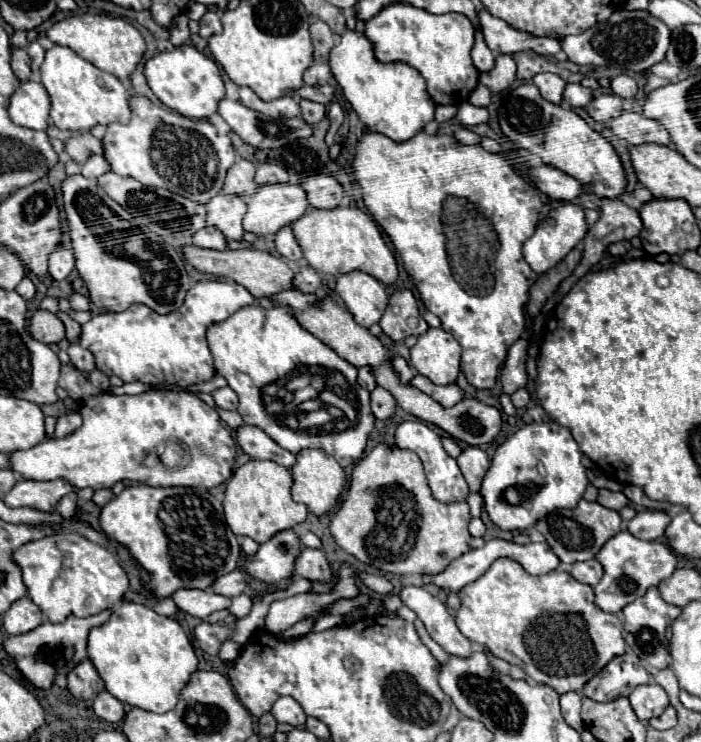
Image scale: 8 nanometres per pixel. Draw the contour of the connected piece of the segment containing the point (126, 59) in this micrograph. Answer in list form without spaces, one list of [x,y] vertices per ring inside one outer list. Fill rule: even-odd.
[[[81,14],[81,16],[65,18],[49,28],[47,38],[59,46],[71,48],[99,70],[117,76],[121,82],[129,80],[129,76],[135,72],[137,64],[145,54],[145,40],[135,26],[131,26],[123,18],[101,16],[101,14]]]

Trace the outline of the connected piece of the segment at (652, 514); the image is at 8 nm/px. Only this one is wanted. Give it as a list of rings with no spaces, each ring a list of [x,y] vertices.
[[[641,510],[637,512],[637,516],[633,520],[629,520],[627,530],[639,538],[639,540],[659,540],[663,538],[663,532],[669,524],[669,516],[665,512],[657,512],[657,510]]]

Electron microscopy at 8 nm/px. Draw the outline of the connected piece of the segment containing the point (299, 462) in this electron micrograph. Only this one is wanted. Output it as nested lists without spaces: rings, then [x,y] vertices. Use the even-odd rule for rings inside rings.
[[[301,450],[295,454],[295,464],[291,466],[291,476],[293,476],[293,486],[291,486],[291,498],[295,502],[301,502],[309,508],[309,512],[321,516],[327,510],[331,510],[337,504],[339,494],[345,488],[345,472],[343,468],[337,464],[337,460],[333,460],[333,456],[321,452],[321,450]]]

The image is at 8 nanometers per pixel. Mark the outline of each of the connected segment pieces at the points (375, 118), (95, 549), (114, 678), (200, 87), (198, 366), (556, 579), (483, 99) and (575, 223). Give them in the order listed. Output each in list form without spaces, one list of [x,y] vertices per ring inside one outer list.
[[[345,32],[339,38],[339,42],[331,50],[331,72],[367,132],[379,132],[379,134],[391,138],[393,142],[405,142],[405,140],[413,138],[417,132],[421,132],[427,122],[433,120],[435,104],[433,104],[433,100],[429,100],[429,94],[425,92],[425,80],[421,80],[421,74],[415,68],[409,68],[407,64],[377,62],[373,56],[373,44],[369,40],[365,40],[365,36],[361,32]]]
[[[61,532],[27,542],[13,552],[13,562],[21,568],[27,596],[39,606],[49,622],[61,622],[69,614],[99,614],[119,602],[129,588],[127,574],[113,554],[77,532]]]
[[[133,602],[113,606],[109,620],[89,632],[89,660],[105,682],[105,690],[117,700],[149,712],[167,712],[177,704],[181,688],[197,670],[195,650],[183,628],[151,608]]]
[[[193,44],[175,48],[173,52],[157,54],[145,64],[145,78],[155,96],[171,110],[197,120],[207,120],[217,112],[219,102],[225,98],[225,86],[219,66],[195,50]]]
[[[201,280],[191,286],[187,292],[187,298],[177,312],[171,312],[169,316],[157,316],[157,312],[145,308],[143,304],[133,304],[125,312],[113,314],[113,312],[103,312],[99,316],[93,316],[87,324],[83,324],[81,332],[81,346],[87,348],[95,356],[97,370],[101,370],[107,376],[119,376],[123,382],[147,382],[147,384],[197,384],[211,380],[215,376],[215,366],[213,366],[213,356],[207,346],[207,328],[213,326],[215,322],[221,322],[227,318],[225,310],[239,310],[245,306],[251,306],[255,302],[245,288],[241,288],[235,282],[225,282],[225,280]]]
[[[499,558],[481,578],[463,586],[457,596],[461,598],[461,608],[457,610],[455,622],[463,636],[479,646],[485,646],[497,658],[521,666],[531,680],[549,684],[559,694],[569,690],[581,692],[589,676],[599,672],[613,656],[625,652],[621,618],[617,614],[601,612],[593,602],[593,588],[573,580],[567,572],[553,570],[545,576],[531,576],[515,560]]]
[[[479,84],[473,92],[471,92],[471,96],[469,96],[469,102],[473,104],[473,106],[489,106],[489,102],[491,102],[491,92],[489,92],[489,88],[485,88],[483,84]]]
[[[561,202],[559,208],[551,210],[549,216],[537,226],[535,234],[523,244],[523,256],[527,264],[533,268],[533,272],[543,274],[549,268],[553,268],[559,260],[563,260],[575,246],[585,238],[587,222],[585,222],[585,210],[579,204],[573,202]]]

